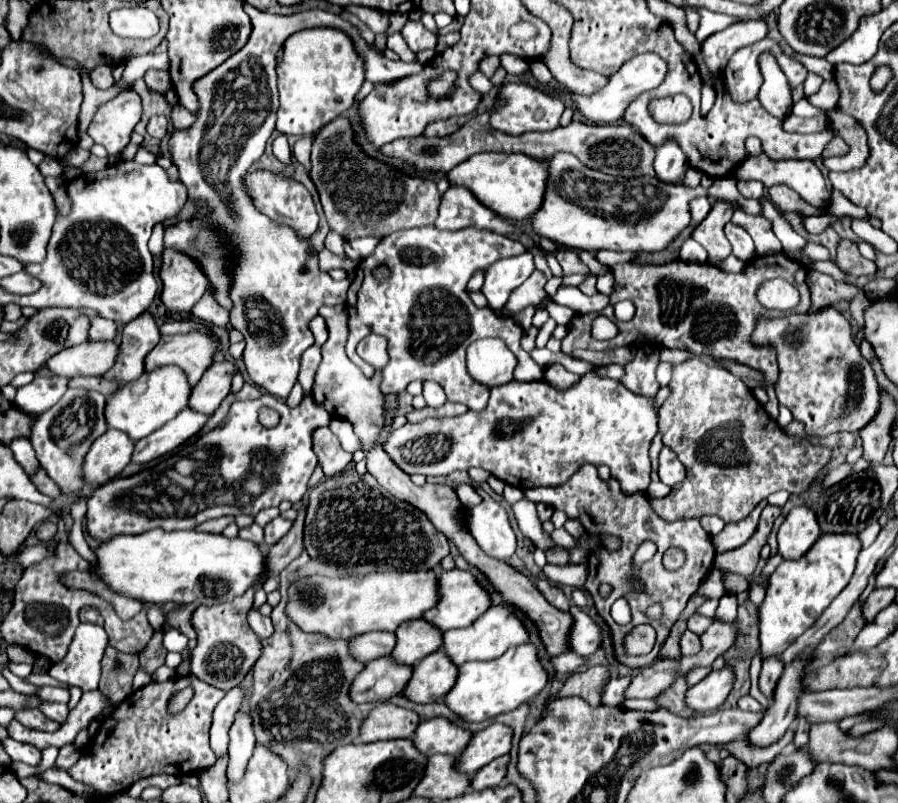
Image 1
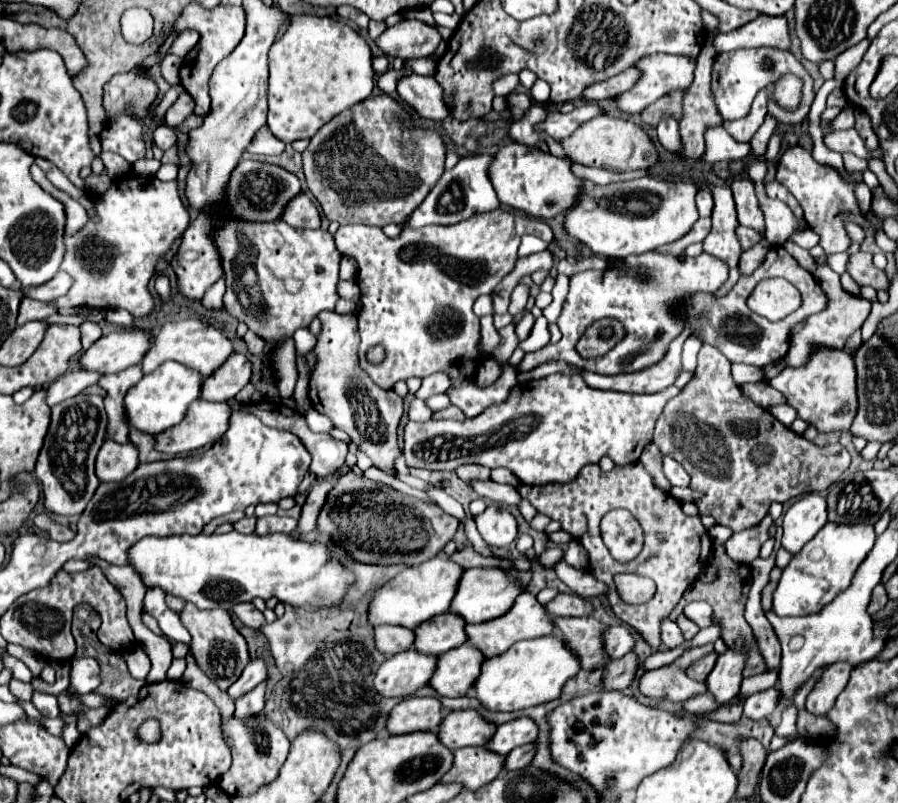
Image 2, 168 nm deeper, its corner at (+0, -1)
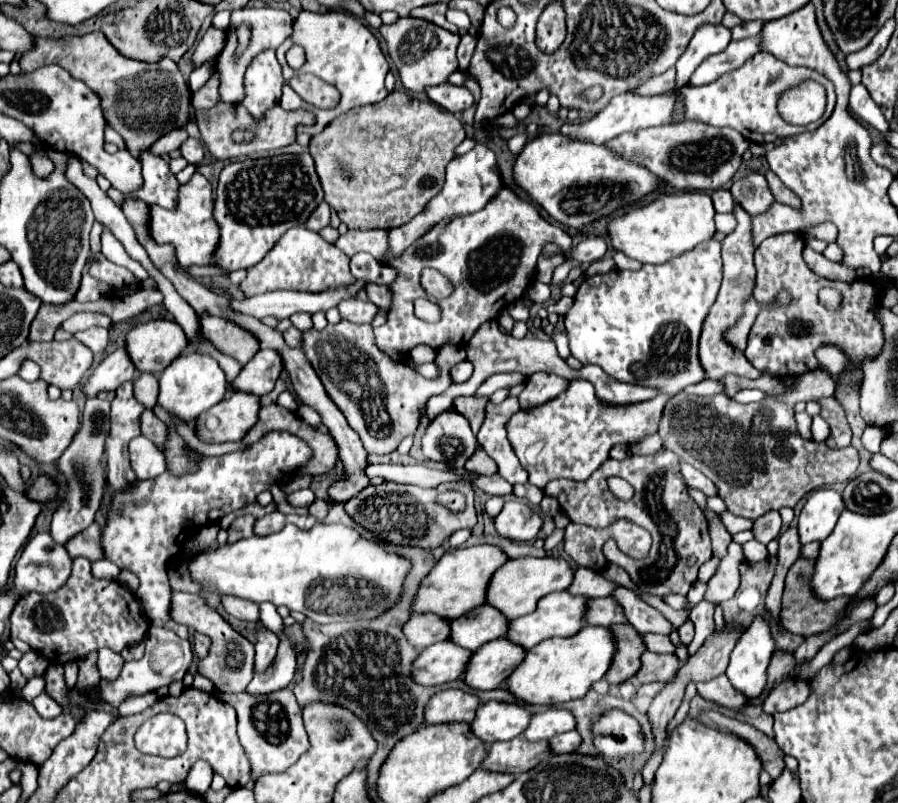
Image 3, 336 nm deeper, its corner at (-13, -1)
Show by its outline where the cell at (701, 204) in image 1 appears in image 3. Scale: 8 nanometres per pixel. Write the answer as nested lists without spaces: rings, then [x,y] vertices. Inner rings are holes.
[[[718,189],[712,193],[712,201],[714,201],[714,209],[718,213],[732,213],[734,209],[734,197],[728,189]]]

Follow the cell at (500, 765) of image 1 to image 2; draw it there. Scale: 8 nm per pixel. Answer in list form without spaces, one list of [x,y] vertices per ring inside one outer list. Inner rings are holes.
[[[533,743],[523,745],[523,747],[515,747],[515,749],[505,757],[503,769],[505,769],[505,771],[523,769],[523,767],[529,765],[529,761],[533,759],[533,755],[535,755],[535,745],[533,745]]]

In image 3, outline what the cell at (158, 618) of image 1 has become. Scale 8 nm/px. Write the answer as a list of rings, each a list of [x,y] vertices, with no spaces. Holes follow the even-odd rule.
[[[98,397],[88,399],[84,407],[82,427],[78,429],[68,451],[64,451],[64,455],[58,459],[58,469],[66,475],[70,489],[68,497],[58,505],[50,525],[50,535],[58,545],[64,545],[74,535],[82,533],[86,527],[94,523],[94,515],[100,507],[100,499],[104,493],[104,437],[108,435],[108,413],[108,401],[102,401]]]

